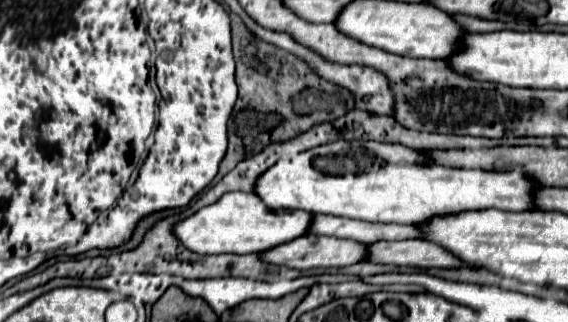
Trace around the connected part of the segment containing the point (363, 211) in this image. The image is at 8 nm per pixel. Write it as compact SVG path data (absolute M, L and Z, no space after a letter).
M339 140L313 148L311 152L301 152L291 156L291 160L279 160L275 166L265 170L257 182L253 194L259 196L269 208L279 210L305 210L311 214L335 214L367 222L395 222L395 224L419 224L437 214L455 214L465 210L533 210L531 188L533 180L521 172L485 172L485 170L465 170L447 168L433 164L421 150L411 150L401 144L381 144L381 142L361 142L361 140Z

